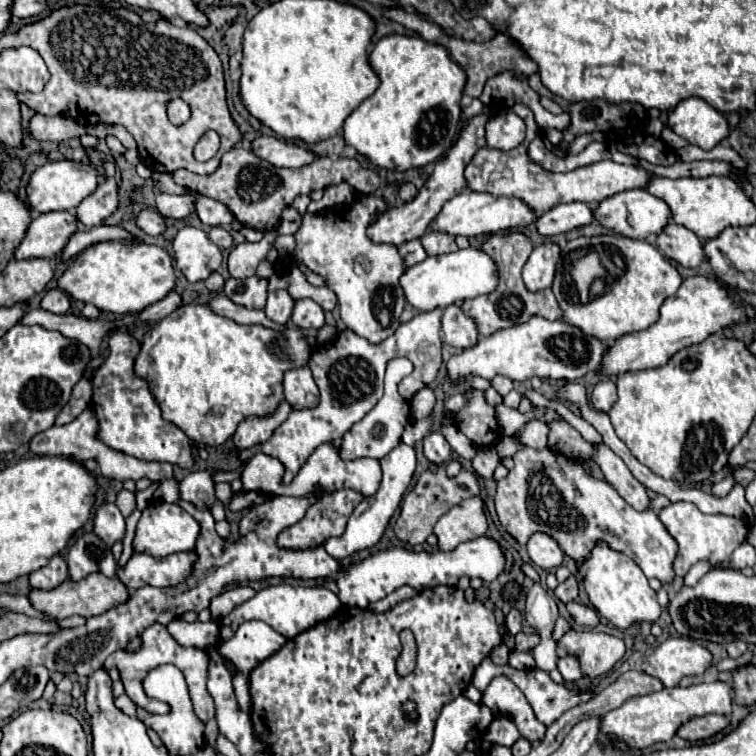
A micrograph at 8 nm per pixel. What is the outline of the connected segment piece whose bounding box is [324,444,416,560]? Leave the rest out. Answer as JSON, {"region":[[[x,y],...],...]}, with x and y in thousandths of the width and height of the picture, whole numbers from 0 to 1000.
{"region":[[[526,587],[516,601],[511,601],[511,606],[503,608],[503,616],[505,616],[505,640],[503,640],[500,651],[495,656],[481,659],[468,672],[468,677],[466,677],[466,683],[460,688],[460,696],[458,696],[458,701],[455,701],[452,709],[439,709],[439,712],[434,712],[429,717],[431,730],[437,735],[442,735],[444,741],[460,738],[460,735],[466,735],[474,728],[492,725],[505,712],[505,706],[508,706],[508,701],[511,701],[519,680],[529,669],[529,661],[532,661],[537,646],[545,638],[545,627],[548,627],[548,619],[550,619],[550,598],[540,587]]]}

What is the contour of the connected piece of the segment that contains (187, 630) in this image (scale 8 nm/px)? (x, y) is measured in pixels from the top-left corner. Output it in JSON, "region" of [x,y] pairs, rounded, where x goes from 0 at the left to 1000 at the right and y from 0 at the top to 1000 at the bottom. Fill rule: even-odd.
{"region":[[[228,820],[222,828],[222,836],[230,841],[230,847],[241,854],[257,854],[265,860],[275,860],[291,847],[291,833],[286,823],[257,823],[249,825],[243,820]]]}

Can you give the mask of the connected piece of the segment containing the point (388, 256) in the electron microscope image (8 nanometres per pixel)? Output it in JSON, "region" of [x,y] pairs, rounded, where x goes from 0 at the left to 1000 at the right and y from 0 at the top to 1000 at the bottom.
{"region":[[[479,257],[466,270],[429,283],[407,280],[407,267],[405,259],[394,259],[386,267],[399,286],[399,299],[389,310],[392,328],[386,339],[410,360],[423,362],[431,370],[431,378],[442,384],[450,418],[463,437],[489,452],[513,447],[529,431],[529,415],[537,405],[537,392],[532,389],[532,378],[526,378],[526,368],[537,360],[537,352],[526,336],[526,325],[489,320],[484,310],[487,299],[516,275],[513,265]]]}

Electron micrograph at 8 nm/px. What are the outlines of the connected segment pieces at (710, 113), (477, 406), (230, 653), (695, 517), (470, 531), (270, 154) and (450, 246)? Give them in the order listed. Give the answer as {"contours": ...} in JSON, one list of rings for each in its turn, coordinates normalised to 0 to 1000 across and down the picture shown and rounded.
{"contours":[[[[929,130],[902,132],[886,151],[881,161],[897,180],[907,183],[913,190],[929,198],[942,198],[950,188],[966,180],[963,159],[944,146]]],[[[638,516],[616,519],[616,537],[601,550],[601,561],[630,587],[630,590],[651,590],[659,582],[659,561],[656,561],[653,537],[648,537],[640,526]]],[[[347,820],[323,823],[302,849],[294,849],[288,854],[291,870],[310,876],[312,884],[323,892],[331,892],[341,876],[349,876],[368,860],[365,833]]],[[[892,664],[870,680],[873,690],[881,696],[886,709],[897,717],[897,733],[892,738],[892,757],[897,762],[905,762],[913,749],[923,741],[937,741],[944,749],[950,743],[960,743],[971,725],[976,725],[989,706],[989,696],[984,688],[966,685],[966,683],[952,683],[952,680],[929,680],[918,667],[913,664]]],[[[627,656],[616,664],[608,664],[593,675],[574,696],[579,709],[582,728],[601,728],[606,720],[640,709],[646,693],[640,683],[640,664],[635,656]]],[[[362,180],[339,183],[333,188],[333,201],[368,222],[399,222],[421,209],[413,198],[405,198],[386,185],[370,185]]],[[[563,307],[558,315],[556,315],[561,331],[574,339],[574,336],[595,336],[601,331],[606,331],[603,325],[603,317],[598,310],[590,310],[590,307]]]]}

